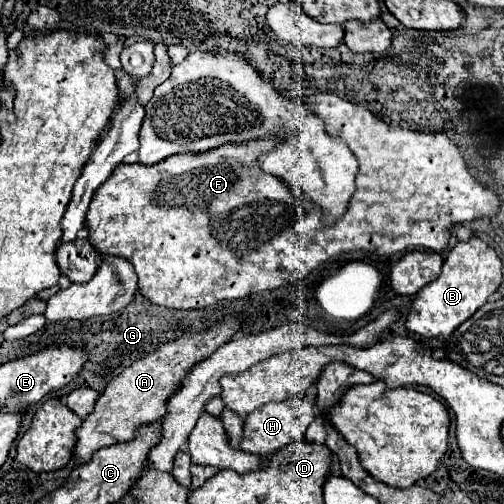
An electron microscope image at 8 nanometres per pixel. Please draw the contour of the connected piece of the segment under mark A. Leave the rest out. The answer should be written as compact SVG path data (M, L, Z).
M230 315L220 325L216 325L212 331L190 333L190 335L186 333L178 341L160 345L152 355L134 361L128 369L124 369L122 375L114 377L112 383L108 383L108 387L104 389L102 397L98 397L94 411L86 417L82 427L76 431L76 437L78 437L76 453L74 453L76 465L90 461L92 453L98 451L100 447L108 447L114 443L124 443L124 441L134 439L136 427L162 419L166 415L168 397L180 389L180 383L188 375L188 371L196 363L200 363L200 359L206 359L212 351L224 345L238 331L238 325L240 321L234 315Z

